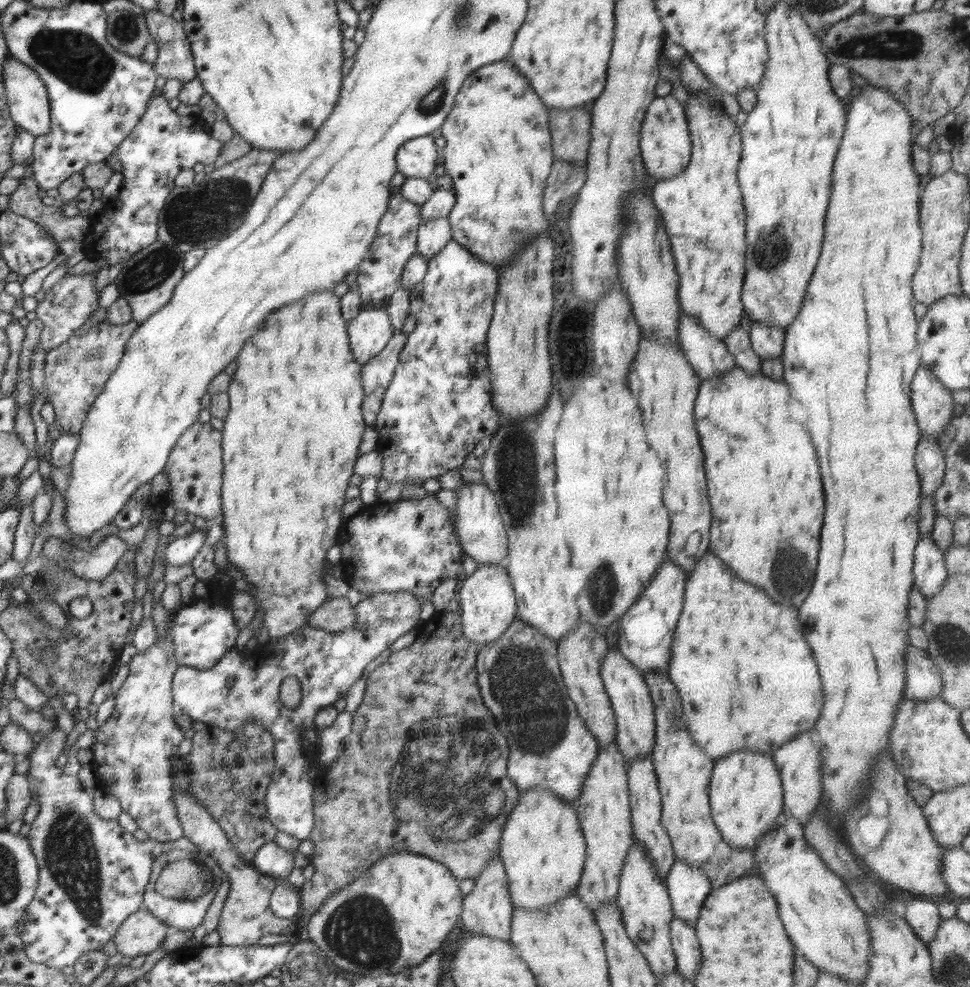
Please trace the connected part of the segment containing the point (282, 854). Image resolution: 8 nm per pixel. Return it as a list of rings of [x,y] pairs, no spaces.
[[[270,842],[262,845],[251,864],[255,870],[274,878],[284,880],[295,868],[294,854],[278,845]]]

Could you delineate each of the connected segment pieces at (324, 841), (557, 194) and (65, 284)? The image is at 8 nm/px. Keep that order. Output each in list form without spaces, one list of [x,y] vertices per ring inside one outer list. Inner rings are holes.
[[[459,609],[443,613],[436,620],[436,629],[431,634],[420,634],[414,643],[398,652],[391,653],[388,660],[378,666],[366,678],[366,691],[363,701],[355,710],[350,734],[344,738],[344,750],[334,760],[332,766],[318,774],[314,785],[314,828],[308,838],[314,843],[314,856],[310,864],[316,869],[310,881],[306,881],[300,888],[301,906],[304,909],[303,924],[311,915],[331,897],[334,891],[345,888],[367,872],[376,861],[396,851],[412,851],[422,856],[432,857],[436,862],[444,864],[445,868],[456,880],[476,879],[483,871],[488,861],[500,856],[500,839],[508,816],[516,806],[520,793],[514,781],[507,775],[509,749],[505,735],[497,727],[494,715],[484,705],[477,683],[477,669],[475,661],[478,645],[462,634],[461,612]]]
[[[554,158],[542,199],[544,214],[556,212],[567,198],[578,193],[586,180],[587,165]]]
[[[65,274],[54,286],[44,294],[44,298],[38,301],[35,310],[38,319],[42,321],[44,328],[40,334],[40,346],[44,352],[52,351],[63,343],[74,338],[74,330],[78,330],[86,320],[100,311],[100,292],[94,286],[94,274],[71,275]]]

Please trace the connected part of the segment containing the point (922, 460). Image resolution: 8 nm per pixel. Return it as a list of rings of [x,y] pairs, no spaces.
[[[920,439],[916,450],[915,468],[920,477],[921,496],[935,496],[945,473],[945,457],[936,439]]]

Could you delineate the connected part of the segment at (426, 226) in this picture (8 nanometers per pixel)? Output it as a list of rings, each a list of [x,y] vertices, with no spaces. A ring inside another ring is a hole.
[[[436,217],[422,221],[417,232],[416,252],[424,255],[426,260],[440,252],[444,245],[452,239],[448,217]]]

